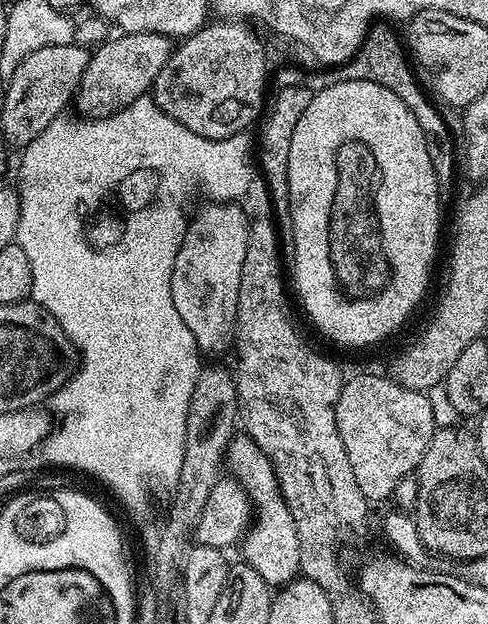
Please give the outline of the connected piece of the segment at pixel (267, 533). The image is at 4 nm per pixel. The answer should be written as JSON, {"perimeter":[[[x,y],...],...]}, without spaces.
{"perimeter":[[[236,436],[228,445],[226,466],[228,470],[232,469],[229,470],[231,477],[248,494],[258,519],[249,526],[248,533],[242,539],[243,561],[254,568],[254,572],[258,572],[270,588],[279,588],[287,582],[293,582],[300,574],[298,528],[294,528],[294,516],[290,516],[290,508],[286,508],[286,500],[280,491],[280,481],[276,479],[270,460],[262,452],[262,448],[258,448],[253,438]]]}

